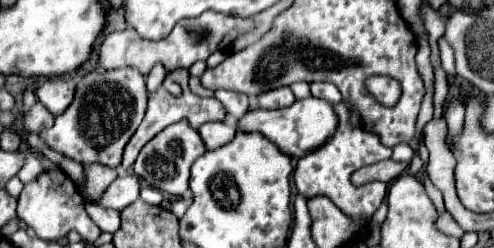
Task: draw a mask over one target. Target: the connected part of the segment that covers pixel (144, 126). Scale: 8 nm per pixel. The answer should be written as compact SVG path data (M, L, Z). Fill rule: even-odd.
M178 68L178 70L168 72L164 84L162 84L156 92L150 92L150 94L148 94L148 110L146 110L146 116L144 116L142 124L138 126L136 134L134 134L134 136L130 138L130 142L126 144L124 160L122 160L122 170L120 170L120 172L126 172L126 170L134 164L138 152L142 150L142 146L144 146L146 142L150 142L150 140L152 140L160 130L164 130L166 126L170 126L170 124L174 124L174 122L180 122L182 118L188 118L190 126L194 126L194 128L200 128L200 126L206 124L206 122L224 122L224 120L226 120L226 110L224 110L224 106L222 106L216 98L200 98L200 96L196 96L196 94L190 92L190 88L188 88L188 70L186 70L186 68ZM166 82L176 82L176 84L180 84L180 88L184 90L182 96L172 96L172 94L166 90Z

